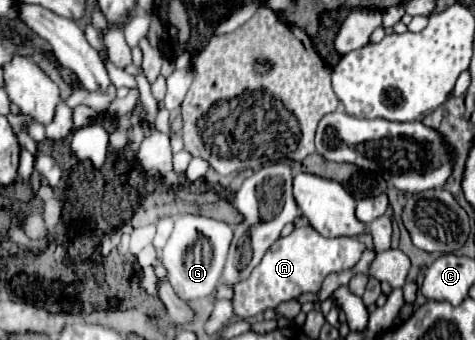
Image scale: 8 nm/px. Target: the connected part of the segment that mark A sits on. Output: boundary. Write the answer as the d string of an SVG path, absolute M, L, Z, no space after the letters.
M297 218L293 224L295 230L287 238L279 238L261 260L261 264L251 272L251 276L233 288L233 310L237 316L249 318L267 308L275 308L285 300L295 300L299 294L319 292L321 282L327 274L353 268L367 248L355 236L325 238L317 230L313 230L303 218Z

